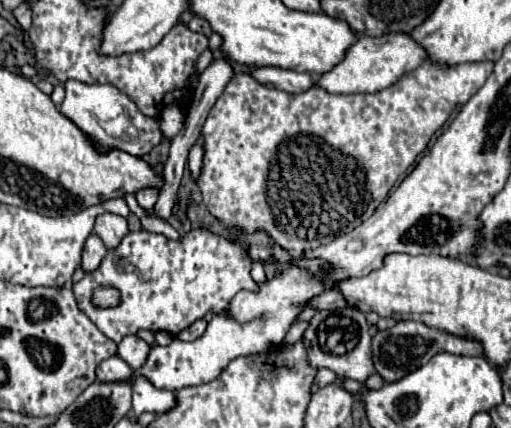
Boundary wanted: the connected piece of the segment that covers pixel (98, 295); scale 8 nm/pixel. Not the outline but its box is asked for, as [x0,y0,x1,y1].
[92,287,120,309]

